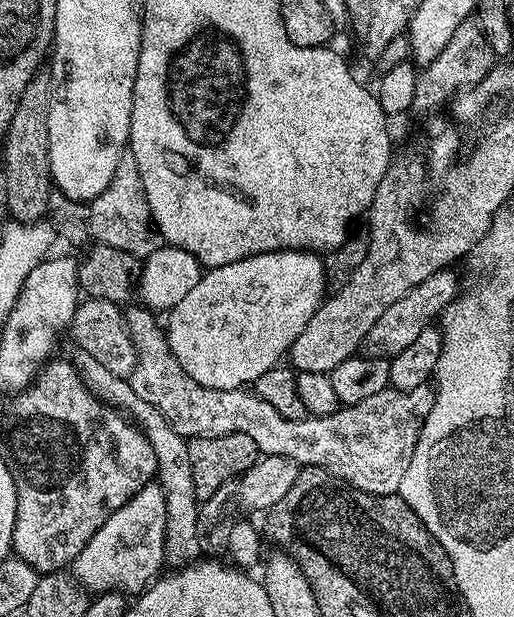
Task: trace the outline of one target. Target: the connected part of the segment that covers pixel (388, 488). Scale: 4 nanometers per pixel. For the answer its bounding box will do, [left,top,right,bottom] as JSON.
[125,305,435,494]

